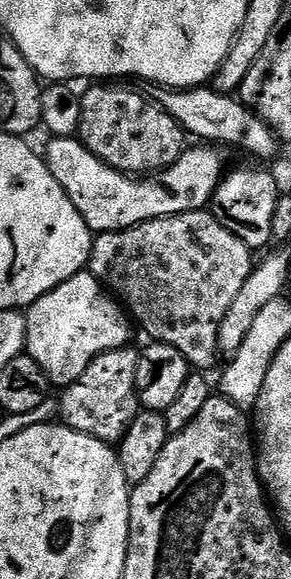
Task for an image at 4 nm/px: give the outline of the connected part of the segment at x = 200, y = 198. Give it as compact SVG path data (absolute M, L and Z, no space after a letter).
M55 136L48 141L50 144L43 151L43 159L46 166L51 170L55 182L63 186L67 198L75 206L83 218L83 222L95 234L102 232L122 232L136 224L142 224L148 220L158 220L164 216L178 216L184 212L202 211L212 201L215 190L220 186L227 171L227 165L221 161L221 156L216 147L197 146L201 148L186 147L179 159L169 168L163 168L159 172L142 175L134 178L124 172L116 172L107 166L91 150L87 150L80 139L71 136Z

